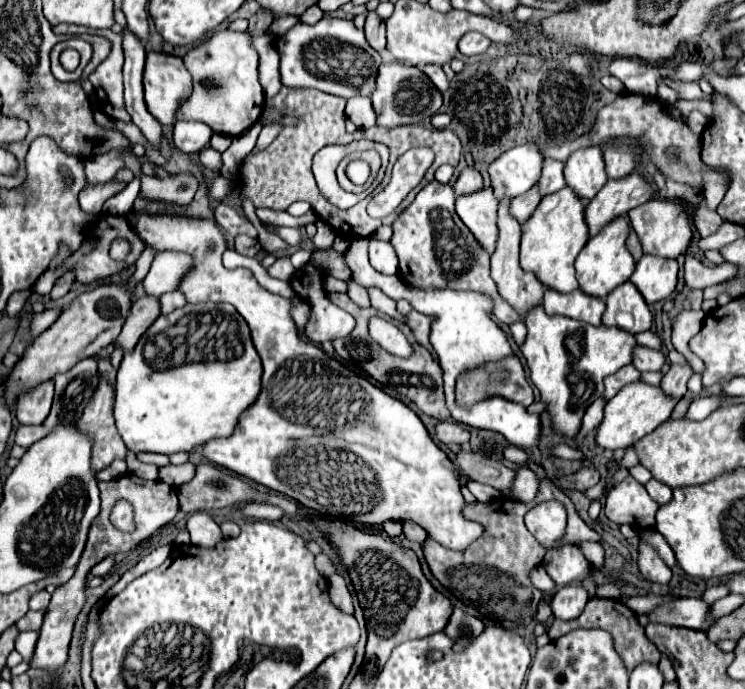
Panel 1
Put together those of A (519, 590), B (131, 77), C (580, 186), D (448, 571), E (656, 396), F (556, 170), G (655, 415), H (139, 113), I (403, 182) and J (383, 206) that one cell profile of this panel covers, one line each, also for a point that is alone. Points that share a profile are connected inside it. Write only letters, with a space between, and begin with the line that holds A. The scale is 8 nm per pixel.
A D
B H
C
E G
F
I J

